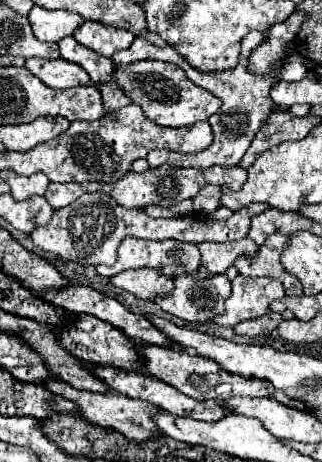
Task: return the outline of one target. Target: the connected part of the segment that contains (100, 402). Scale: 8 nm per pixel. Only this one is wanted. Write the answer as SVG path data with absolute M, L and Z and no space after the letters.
M50 378L48 382L44 382L44 386L58 394L58 396L64 396L66 400L74 402L78 406L78 412L92 424L96 426L104 426L104 428L112 428L120 434L124 434L128 440L136 440L136 442L144 442L148 438L154 438L154 434L158 434L156 426L152 426L152 414L158 414L162 412L158 406L150 406L148 402L144 400L134 400L134 398L128 398L128 396L122 396L120 392L114 392L114 390L108 390L104 394L98 394L98 392L88 392L88 390L78 390L78 388L72 388L68 386L66 382L60 382L56 378Z

